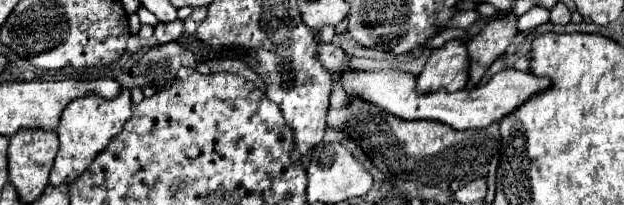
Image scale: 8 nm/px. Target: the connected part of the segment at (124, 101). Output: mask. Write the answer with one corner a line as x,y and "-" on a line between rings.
123,88
123,92
119,92
119,96
115,96
115,100
103,100
99,96
83,96
79,100
73,100
61,116
57,134
59,134
59,152
55,156
55,164
49,176
49,184
59,186
59,184
71,184
71,180
75,180
75,176
79,176
95,158
95,154
99,154
107,142
117,136
125,122
131,118
131,92

